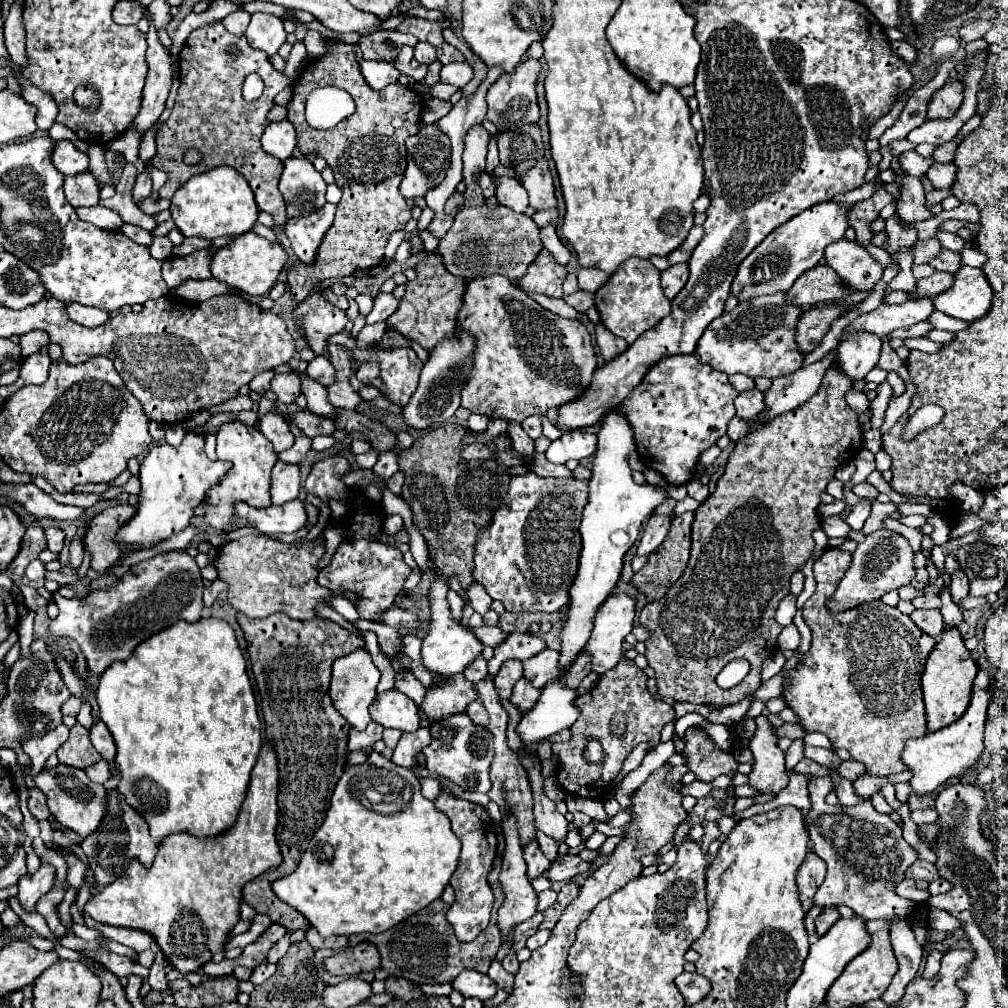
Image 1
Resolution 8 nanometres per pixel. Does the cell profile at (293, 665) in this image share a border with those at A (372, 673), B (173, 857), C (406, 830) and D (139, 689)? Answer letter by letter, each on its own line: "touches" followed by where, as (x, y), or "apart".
A: touches (329, 686)
B: touches (276, 817)
C: touches (302, 855)
D: touches (262, 731)

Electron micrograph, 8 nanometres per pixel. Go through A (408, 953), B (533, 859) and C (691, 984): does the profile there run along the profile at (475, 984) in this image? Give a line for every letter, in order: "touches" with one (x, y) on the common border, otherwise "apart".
A: touches (471, 969)
B: apart
C: apart

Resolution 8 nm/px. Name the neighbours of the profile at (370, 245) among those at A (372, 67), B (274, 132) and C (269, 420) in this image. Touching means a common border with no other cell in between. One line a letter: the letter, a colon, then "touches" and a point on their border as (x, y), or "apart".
A: touches (367, 82)
B: touches (294, 130)
C: apart

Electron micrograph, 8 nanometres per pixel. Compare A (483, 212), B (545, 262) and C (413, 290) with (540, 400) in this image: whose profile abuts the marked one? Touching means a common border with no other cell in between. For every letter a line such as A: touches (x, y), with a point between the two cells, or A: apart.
A: touches (492, 275)
B: touches (522, 290)
C: touches (461, 304)

